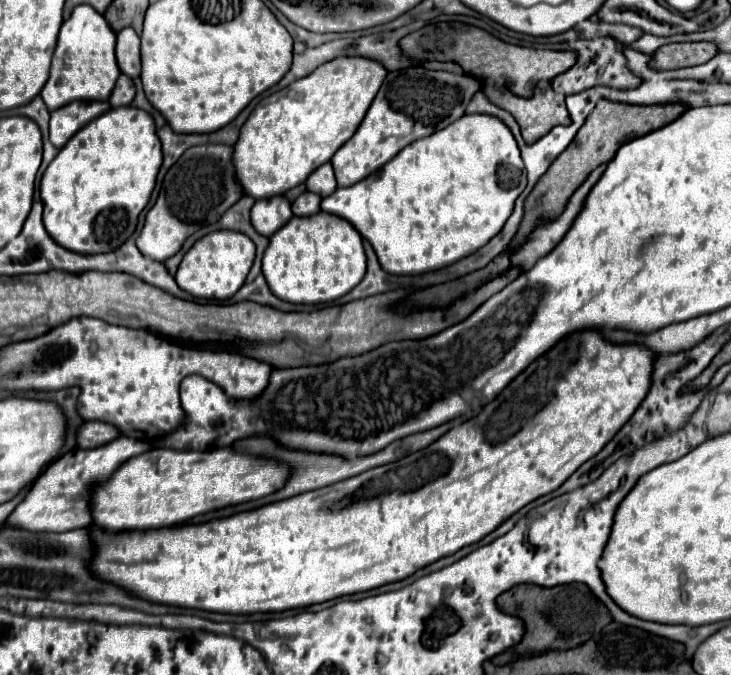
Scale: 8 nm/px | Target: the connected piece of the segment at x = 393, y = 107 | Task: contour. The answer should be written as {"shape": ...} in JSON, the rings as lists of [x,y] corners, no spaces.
{"shape":[[[410,66],[404,70],[388,72],[356,134],[330,160],[336,172],[338,186],[354,186],[356,182],[380,170],[410,142],[430,136],[464,116],[468,100],[478,90],[480,80],[466,74],[432,72],[424,66]]]}

